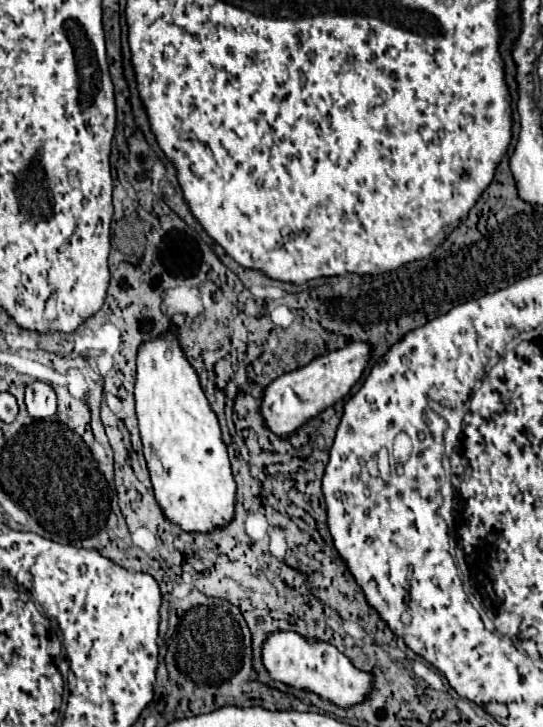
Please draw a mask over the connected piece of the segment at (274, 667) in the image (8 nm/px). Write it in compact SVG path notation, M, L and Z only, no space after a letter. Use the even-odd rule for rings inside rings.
M277 631L267 637L263 645L263 663L269 675L281 683L307 689L323 699L333 701L341 707L351 707L361 703L371 691L371 675L355 669L355 665L339 653L333 645L323 641L307 641L293 631Z

